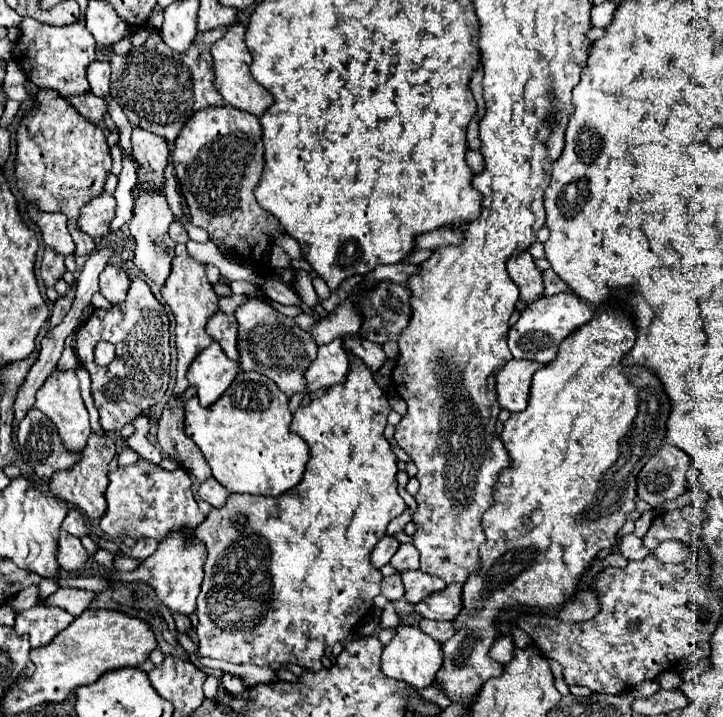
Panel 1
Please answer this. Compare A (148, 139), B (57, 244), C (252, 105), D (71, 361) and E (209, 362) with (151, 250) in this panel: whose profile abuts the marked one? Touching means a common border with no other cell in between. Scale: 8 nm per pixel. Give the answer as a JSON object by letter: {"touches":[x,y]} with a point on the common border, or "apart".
{"A":{"touches":[148,193]},"B":"apart","C":"apart","D":"apart","E":"apart"}

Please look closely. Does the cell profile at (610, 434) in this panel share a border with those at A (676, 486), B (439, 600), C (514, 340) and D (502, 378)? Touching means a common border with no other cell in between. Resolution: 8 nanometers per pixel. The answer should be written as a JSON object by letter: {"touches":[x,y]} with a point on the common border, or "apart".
{"A":{"touches":[642,467]},"B":{"touches":[462,602]},"C":{"touches":[570,335]},"D":{"touches":[529,391]}}

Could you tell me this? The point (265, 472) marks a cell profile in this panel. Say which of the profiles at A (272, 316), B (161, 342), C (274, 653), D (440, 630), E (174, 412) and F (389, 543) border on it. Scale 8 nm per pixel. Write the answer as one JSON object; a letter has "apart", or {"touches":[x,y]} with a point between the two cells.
{"A":{"touches":[268,378]},"B":"apart","C":{"touches":[303,470]},"D":"apart","E":{"touches":[192,439]},"F":"apart"}

